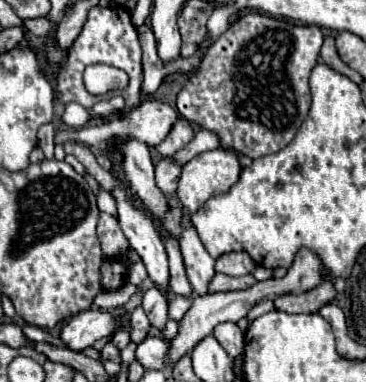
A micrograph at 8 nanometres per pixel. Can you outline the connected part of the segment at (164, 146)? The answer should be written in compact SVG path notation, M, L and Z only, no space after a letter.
M179 118L179 120L173 124L169 136L167 136L161 144L155 146L155 152L157 152L159 156L173 156L177 150L181 150L185 144L189 144L189 140L191 140L193 136L195 136L193 126L191 126L185 118Z

